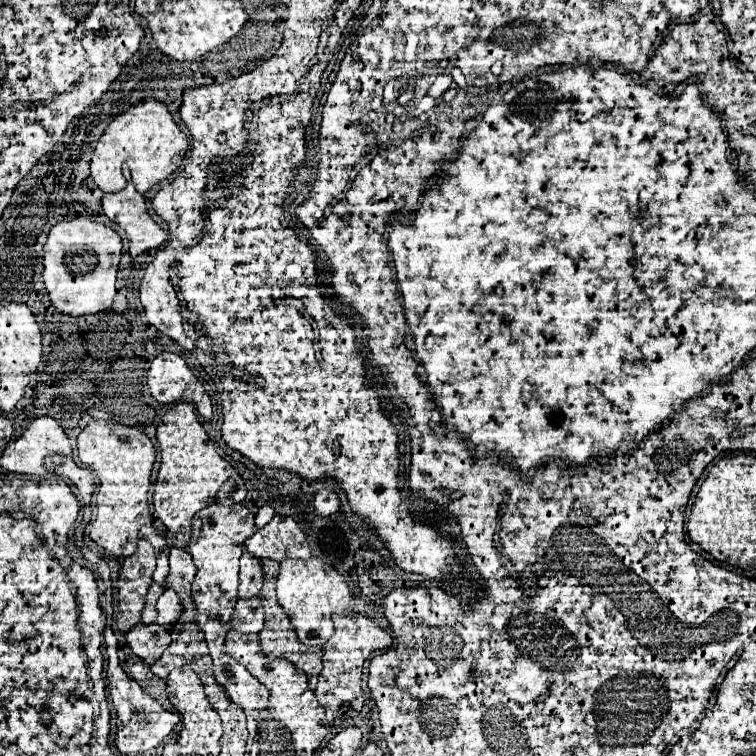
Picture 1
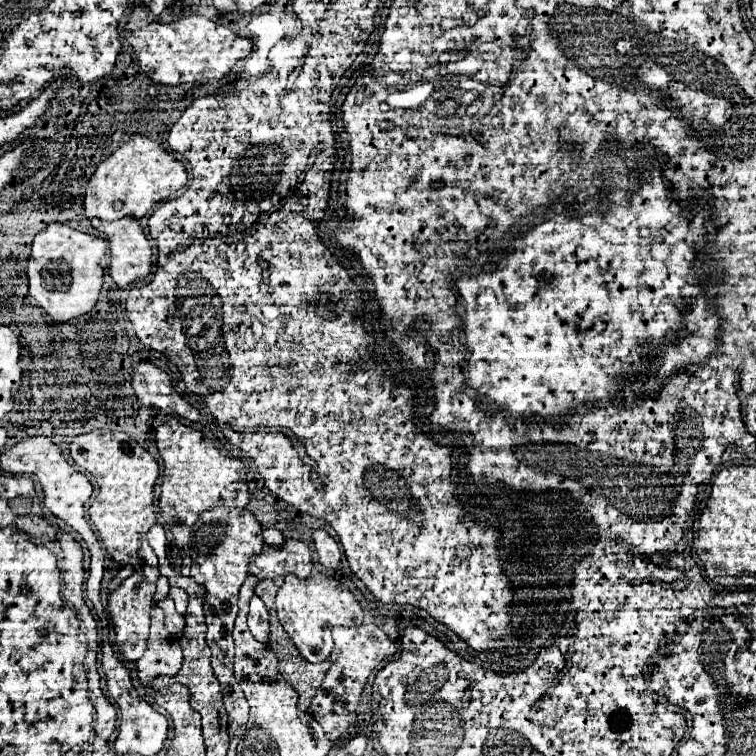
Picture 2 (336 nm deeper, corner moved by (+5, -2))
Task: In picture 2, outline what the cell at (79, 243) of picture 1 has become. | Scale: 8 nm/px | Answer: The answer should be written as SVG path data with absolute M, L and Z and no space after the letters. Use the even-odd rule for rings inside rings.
M49 223L33 239L31 257L25 273L29 279L29 295L47 311L57 323L67 323L73 317L89 313L99 297L103 285L103 267L107 243L99 237L81 233L61 223Z

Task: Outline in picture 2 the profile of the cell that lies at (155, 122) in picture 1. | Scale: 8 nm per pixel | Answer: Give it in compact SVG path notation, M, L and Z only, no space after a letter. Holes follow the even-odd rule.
M135 135L125 145L121 145L111 157L107 157L89 179L87 193L83 199L85 217L99 217L103 221L115 221L121 217L143 219L155 203L169 199L185 185L185 167L175 157L171 157L171 153L167 153L157 141L145 135Z

